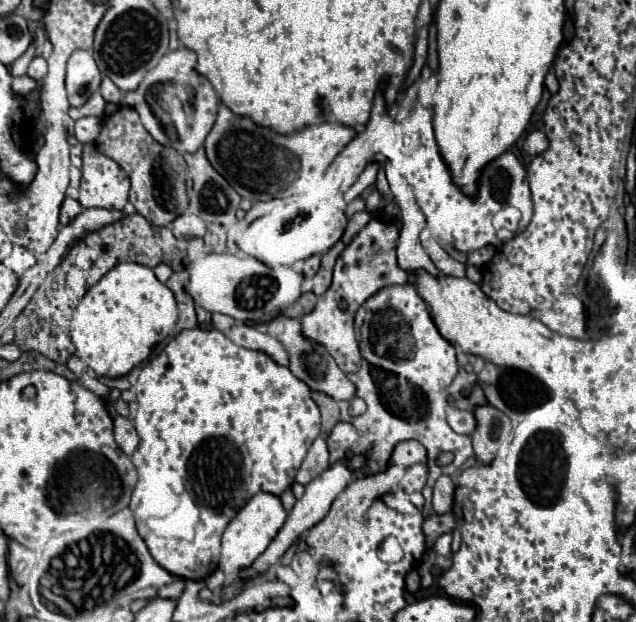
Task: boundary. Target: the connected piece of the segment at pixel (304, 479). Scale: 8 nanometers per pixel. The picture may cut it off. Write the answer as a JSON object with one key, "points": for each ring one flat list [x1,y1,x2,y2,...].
{"points":[[317,437,313,441,313,445,307,451,307,457,303,459,297,475,295,475,295,483,307,485,311,479,315,479,317,475,321,475,321,471,325,471,329,467,329,453,327,453,327,445,325,439]]}

